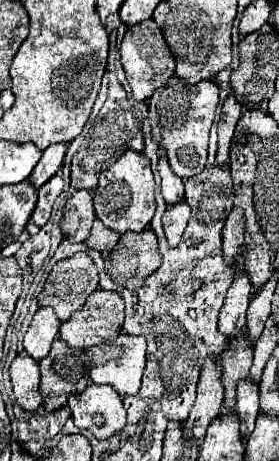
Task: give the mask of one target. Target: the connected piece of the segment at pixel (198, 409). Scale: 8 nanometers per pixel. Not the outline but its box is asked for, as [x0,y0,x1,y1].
[184,360,224,440]

